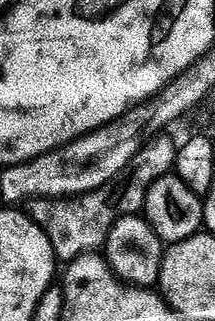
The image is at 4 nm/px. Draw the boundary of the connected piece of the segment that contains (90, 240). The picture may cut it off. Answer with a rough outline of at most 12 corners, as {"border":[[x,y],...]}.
{"border":[[146,145],[113,188],[38,200],[31,217],[58,263],[96,255],[120,218],[144,211],[175,150]]}

